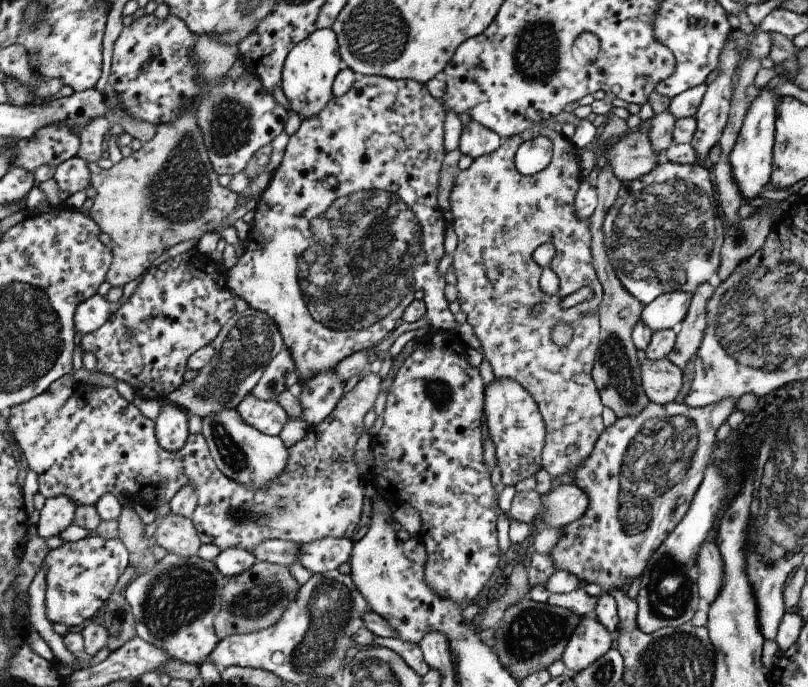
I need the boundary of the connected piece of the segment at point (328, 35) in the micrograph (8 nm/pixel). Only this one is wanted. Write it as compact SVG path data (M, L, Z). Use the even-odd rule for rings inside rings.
M331 28L316 29L296 44L284 61L279 84L288 99L290 111L303 120L316 116L333 97L333 82L343 67L337 38Z

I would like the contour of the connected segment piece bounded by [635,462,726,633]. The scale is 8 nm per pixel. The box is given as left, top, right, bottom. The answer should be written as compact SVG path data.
M709 462L688 512L648 561L648 566L640 577L640 590L635 599L638 607L637 625L642 632L653 633L664 627L677 627L694 618L700 599L697 554L714 526L716 514L722 508L726 488L724 476L726 475L714 467L713 462Z

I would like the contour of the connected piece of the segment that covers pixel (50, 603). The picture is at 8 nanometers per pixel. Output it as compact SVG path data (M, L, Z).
M100 535L88 536L76 542L62 543L56 549L49 549L43 565L47 584L47 617L53 624L59 622L69 630L75 630L101 614L118 584L118 578L129 566L129 550L118 537L104 540Z

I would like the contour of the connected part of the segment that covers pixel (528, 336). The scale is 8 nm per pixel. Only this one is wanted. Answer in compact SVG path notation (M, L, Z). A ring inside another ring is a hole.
M536 125L534 128L525 130L524 132L518 133L507 139L503 139L500 148L497 148L494 152L487 155L482 155L480 158L475 158L469 168L459 172L454 181L454 186L452 187L449 203L451 206L453 222L451 226L456 233L458 239L458 245L452 255L452 264L450 269L455 272L457 278L457 284L455 285L458 294L457 299L461 306L461 310L466 313L467 322L473 326L473 332L476 336L475 340L480 341L481 350L484 351L484 357L487 361L487 367L492 370L496 379L509 378L517 380L532 396L538 405L540 414L542 415L543 421L545 422L545 445L541 454L542 466L551 474L552 480L560 475L570 472L570 470L575 470L579 467L579 464L587 460L600 436L600 433L605 429L604 423L602 422L602 410L604 410L604 405L602 404L602 399L599 393L599 388L596 386L595 380L592 378L593 364L595 363L595 358L597 352L599 351L599 306L603 297L603 286L598 280L596 271L594 270L594 265L592 264L592 253L591 253L591 230L589 227L589 220L580 220L576 213L574 212L574 201L577 190L579 189L581 183L580 167L578 164L577 150L579 148L571 141L571 139L564 136L561 132L554 131L550 128L542 128L542 126ZM540 135L546 135L553 142L553 155L550 164L541 170L538 174L534 176L523 175L518 172L515 165L515 154L518 147L530 139L536 138ZM545 242L552 242L555 246L555 254L552 260L550 260L549 267L557 274L559 278L559 294L558 295L548 295L543 293L540 289L540 274L542 274L542 267L534 261L534 250L538 248L541 244ZM582 286L588 286L592 289L593 297L590 300L584 301L583 303L578 303L577 305L564 309L560 307L560 298L566 296L572 292L576 292ZM544 304L544 312L534 313L533 308L538 305L542 307ZM558 320L564 320L566 324L570 324L574 328L574 336L572 337L572 342L566 346L558 346L553 340L553 328L554 324Z

